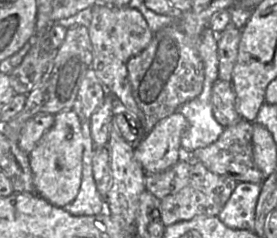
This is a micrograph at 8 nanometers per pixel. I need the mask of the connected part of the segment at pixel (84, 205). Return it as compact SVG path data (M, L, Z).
M90 120L81 123L84 137L81 184L76 198L66 207L74 216L93 216L105 211L105 199L96 188L93 176L94 143L91 136Z

